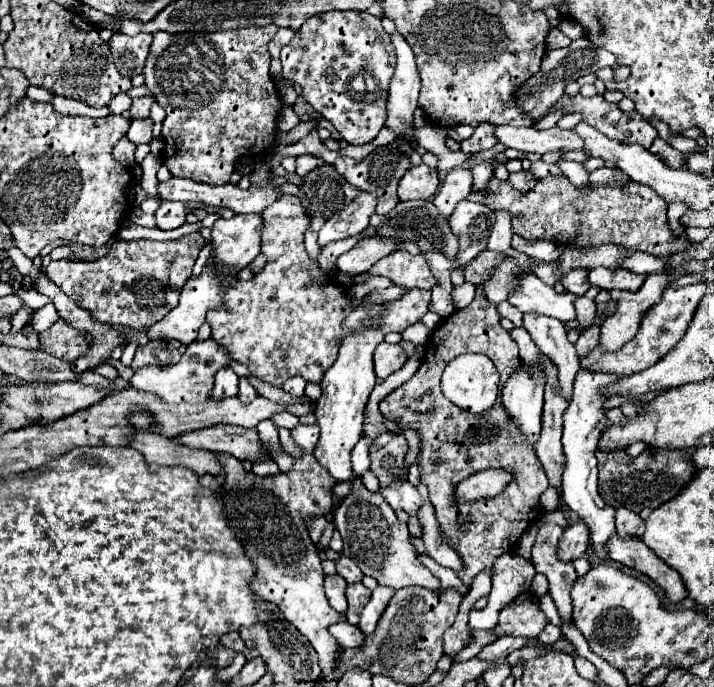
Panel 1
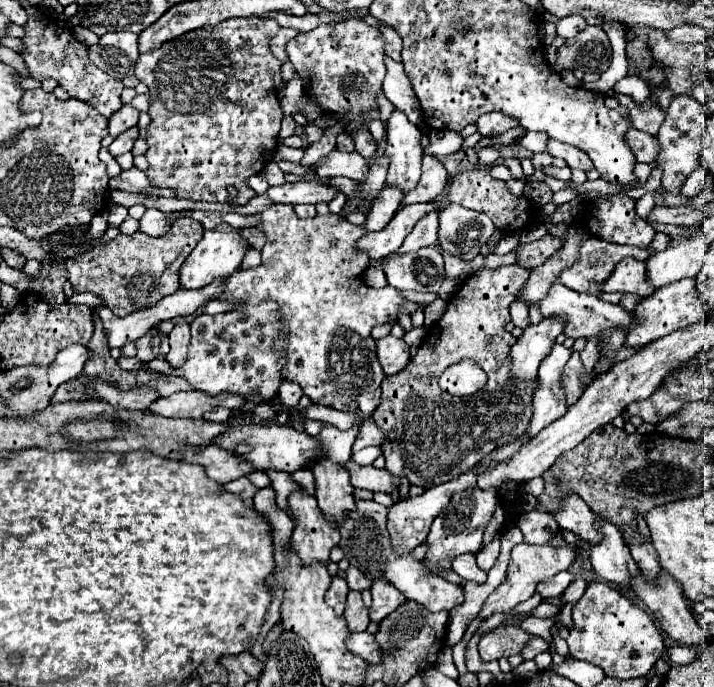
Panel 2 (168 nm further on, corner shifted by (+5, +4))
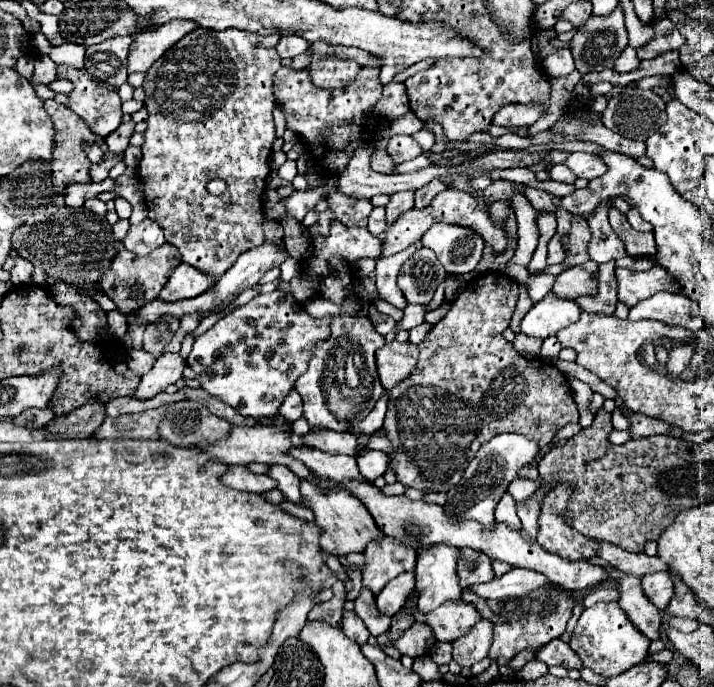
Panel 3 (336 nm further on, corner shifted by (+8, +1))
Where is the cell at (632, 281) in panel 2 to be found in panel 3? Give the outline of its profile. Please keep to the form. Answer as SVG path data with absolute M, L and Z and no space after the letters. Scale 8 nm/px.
M658 264L646 272L630 272L628 268L616 268L616 280L618 300L624 302L628 308L638 304L640 300L654 296L660 290L680 292L678 282L668 276L668 272Z

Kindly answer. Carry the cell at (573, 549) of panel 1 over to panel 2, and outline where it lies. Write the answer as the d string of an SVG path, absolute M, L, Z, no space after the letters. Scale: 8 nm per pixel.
M527 543L515 545L513 551L511 551L507 579L489 595L489 599L485 601L483 609L477 613L477 619L485 621L485 619L489 619L495 613L505 613L505 611L513 609L515 605L527 601L535 593L535 585L539 581L551 579L559 571L569 569L569 565L573 563L573 559L575 559L575 551L567 543L563 547L557 547L557 549L553 549L551 545L527 545Z

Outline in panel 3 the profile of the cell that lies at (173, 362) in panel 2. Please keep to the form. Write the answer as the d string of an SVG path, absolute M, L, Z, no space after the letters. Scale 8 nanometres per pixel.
M164 352L162 356L156 358L152 370L146 376L142 376L142 382L134 398L146 400L164 392L168 384L174 384L176 380L182 378L184 368L186 368L186 360L180 356L180 352Z

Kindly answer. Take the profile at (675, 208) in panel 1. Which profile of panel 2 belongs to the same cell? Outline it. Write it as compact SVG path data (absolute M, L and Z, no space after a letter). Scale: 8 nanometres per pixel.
M591 237L581 245L579 261L561 273L559 283L579 293L599 295L603 281L613 273L615 265L621 259L633 257L638 261L645 261L649 255L651 253L647 249L637 249Z

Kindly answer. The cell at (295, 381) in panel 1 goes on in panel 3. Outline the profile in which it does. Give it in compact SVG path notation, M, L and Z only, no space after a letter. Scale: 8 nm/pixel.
M292 390L292 392L286 396L286 400L282 402L282 406L280 406L278 412L280 412L286 420L290 420L290 422L298 420L298 418L302 416L302 398L300 398L300 394L298 394L296 390Z

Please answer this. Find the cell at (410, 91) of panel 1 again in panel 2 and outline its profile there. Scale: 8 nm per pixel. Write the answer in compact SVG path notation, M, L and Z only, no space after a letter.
M393 111L387 125L387 149L385 153L391 159L389 173L385 179L387 187L397 187L399 191L409 193L421 177L421 147L423 133L405 117L401 111Z

